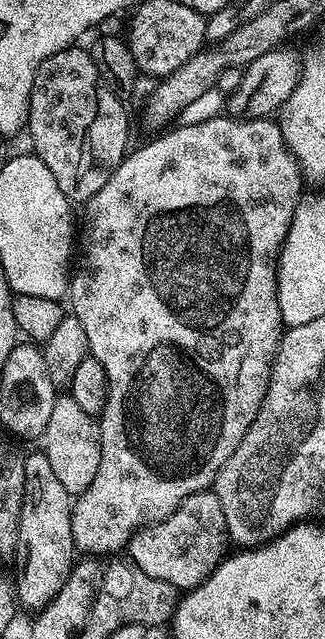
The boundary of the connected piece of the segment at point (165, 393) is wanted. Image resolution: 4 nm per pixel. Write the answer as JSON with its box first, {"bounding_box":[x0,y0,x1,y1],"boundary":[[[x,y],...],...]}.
{"bounding_box":[67,116,306,556],"boundary":[[[217,116],[210,120],[202,120],[198,124],[190,124],[189,126],[180,124],[175,128],[165,129],[163,132],[157,133],[153,138],[156,138],[153,142],[148,142],[145,146],[138,147],[137,150],[135,147],[131,153],[125,156],[120,162],[119,168],[110,176],[110,180],[106,180],[106,184],[102,184],[102,188],[98,188],[98,192],[94,192],[94,196],[88,199],[86,203],[88,223],[84,226],[84,259],[81,260],[80,267],[78,267],[79,262],[75,267],[74,273],[70,278],[67,293],[67,297],[69,299],[72,298],[71,313],[78,320],[82,320],[82,328],[86,331],[86,340],[88,341],[88,349],[91,357],[96,358],[98,364],[102,364],[102,368],[106,368],[106,376],[108,377],[106,408],[98,415],[98,421],[100,423],[100,443],[102,444],[102,456],[98,460],[98,473],[94,476],[94,481],[90,483],[90,488],[86,488],[86,492],[75,495],[72,504],[74,544],[76,545],[77,551],[84,556],[101,556],[100,554],[112,554],[108,556],[119,555],[116,553],[119,550],[121,553],[127,547],[128,541],[136,535],[138,530],[144,526],[152,526],[155,522],[161,522],[166,516],[170,516],[170,512],[174,512],[178,508],[178,504],[182,504],[182,500],[186,500],[186,496],[194,496],[200,490],[207,490],[215,483],[222,464],[226,464],[226,460],[232,455],[234,448],[238,448],[242,436],[246,436],[250,424],[254,424],[254,420],[258,416],[260,405],[268,391],[272,362],[276,359],[276,353],[280,347],[280,340],[283,338],[286,329],[282,320],[282,312],[278,306],[276,267],[280,261],[280,247],[283,246],[286,236],[290,232],[290,224],[294,220],[294,212],[302,200],[300,189],[306,186],[306,182],[301,175],[300,166],[296,162],[296,157],[288,151],[288,145],[284,143],[284,137],[282,136],[279,125],[271,117],[233,118],[231,116]]]}

